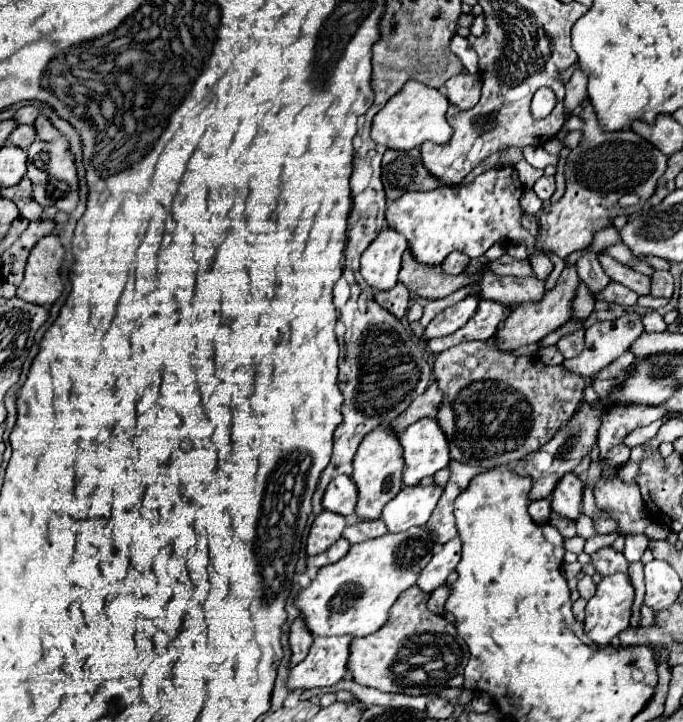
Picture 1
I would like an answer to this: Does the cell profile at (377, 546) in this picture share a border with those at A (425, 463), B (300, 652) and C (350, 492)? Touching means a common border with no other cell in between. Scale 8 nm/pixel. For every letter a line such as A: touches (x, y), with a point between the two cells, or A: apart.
A: apart
B: touches (305, 627)
C: apart

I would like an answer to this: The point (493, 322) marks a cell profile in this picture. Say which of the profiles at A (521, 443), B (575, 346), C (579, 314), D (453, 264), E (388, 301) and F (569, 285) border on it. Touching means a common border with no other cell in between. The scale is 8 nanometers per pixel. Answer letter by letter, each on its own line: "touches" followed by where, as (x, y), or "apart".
A: touches (460, 343)
B: apart
C: apart
D: apart
E: apart
F: touches (503, 321)

